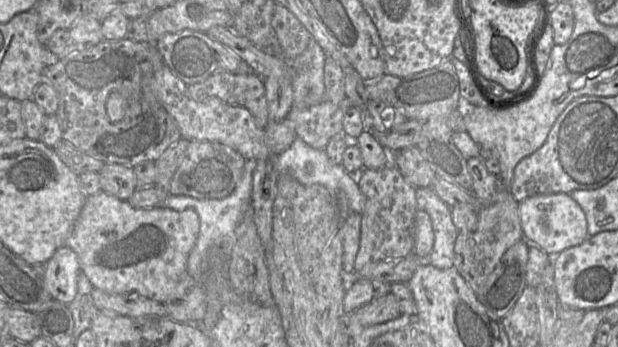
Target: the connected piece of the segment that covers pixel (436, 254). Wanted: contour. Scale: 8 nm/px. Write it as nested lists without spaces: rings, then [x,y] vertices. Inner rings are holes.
[[[417,187],[418,209],[424,210],[431,218],[434,245],[429,254],[431,264],[439,269],[453,267],[454,246],[459,229],[452,220],[451,207],[431,188]]]

